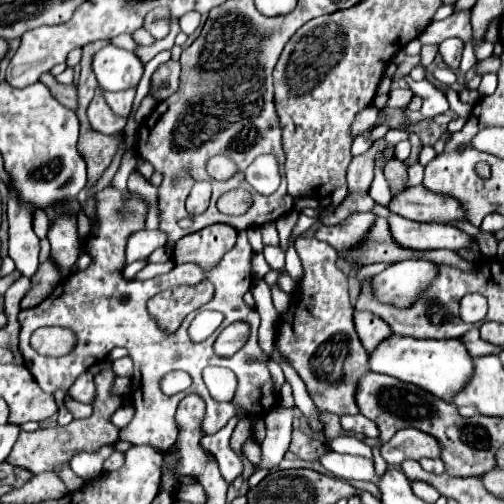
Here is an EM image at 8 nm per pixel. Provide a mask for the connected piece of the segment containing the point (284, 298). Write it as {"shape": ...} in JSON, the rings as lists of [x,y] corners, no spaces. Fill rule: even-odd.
{"shape":[[[272,285],[272,299],[274,299],[274,307],[278,313],[286,311],[288,309],[288,303],[290,303],[290,295],[288,293],[282,293],[276,285]]]}

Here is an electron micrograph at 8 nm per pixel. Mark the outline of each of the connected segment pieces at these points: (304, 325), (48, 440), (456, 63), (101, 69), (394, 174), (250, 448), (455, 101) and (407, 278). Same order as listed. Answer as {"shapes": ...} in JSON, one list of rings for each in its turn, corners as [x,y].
{"shapes":[[[[298,237],[294,245],[304,275],[300,279],[300,291],[292,295],[290,309],[278,319],[274,335],[276,347],[298,371],[318,409],[336,415],[356,415],[354,387],[360,375],[368,371],[368,353],[360,347],[360,339],[354,331],[354,307],[348,301],[348,277],[336,265],[336,251],[332,245],[312,241],[312,237]]],[[[108,369],[100,375],[94,377],[94,383],[96,383],[96,395],[94,395],[94,401],[92,401],[92,415],[84,421],[72,421],[70,425],[66,427],[48,427],[48,429],[36,429],[32,433],[20,433],[18,435],[18,441],[14,443],[12,447],[12,453],[8,455],[8,463],[14,465],[14,467],[22,467],[26,471],[30,471],[32,475],[38,475],[42,471],[56,471],[60,465],[68,463],[72,455],[76,455],[79,452],[93,452],[93,449],[98,449],[103,444],[106,444],[109,440],[117,440],[120,429],[114,427],[108,417],[118,409],[122,407],[123,401],[127,396],[110,395],[110,389],[112,389],[112,379],[114,379],[114,371]]],[[[446,39],[446,41],[440,43],[442,61],[444,61],[452,71],[458,71],[458,67],[460,67],[462,47],[464,47],[464,43],[462,43],[460,39]]],[[[106,45],[92,57],[92,71],[102,91],[124,91],[140,83],[144,67],[132,51]]],[[[390,159],[390,163],[384,167],[384,175],[386,175],[388,183],[390,183],[392,193],[404,189],[402,183],[404,183],[404,179],[406,179],[406,167],[404,167],[402,161],[398,161],[398,159]]],[[[252,434],[248,435],[244,447],[242,447],[242,455],[250,461],[250,463],[260,463],[260,445],[258,441],[252,437]]],[[[448,89],[446,91],[446,97],[449,102],[450,109],[454,111],[458,117],[467,119],[470,116],[472,106],[462,103],[458,92]]],[[[426,259],[400,261],[374,275],[374,295],[396,307],[410,307],[436,275],[436,263]]]]}

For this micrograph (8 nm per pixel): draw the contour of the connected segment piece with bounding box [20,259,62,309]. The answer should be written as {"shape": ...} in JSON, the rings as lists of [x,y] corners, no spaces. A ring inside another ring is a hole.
{"shape":[[[52,259],[40,263],[38,271],[30,277],[32,287],[30,287],[30,291],[26,293],[26,297],[22,299],[20,307],[22,307],[22,309],[28,309],[28,307],[34,307],[34,305],[42,303],[46,297],[52,295],[52,291],[54,291],[56,285],[60,283],[60,277],[62,277],[62,273],[60,273],[58,265],[56,265]]]}

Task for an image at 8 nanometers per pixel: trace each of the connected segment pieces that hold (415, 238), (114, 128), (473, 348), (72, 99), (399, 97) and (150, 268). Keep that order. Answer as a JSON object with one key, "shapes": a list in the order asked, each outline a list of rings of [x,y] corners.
{"shapes":[[[[388,215],[388,227],[392,239],[402,249],[412,251],[430,251],[430,249],[450,249],[458,251],[460,247],[470,245],[470,235],[446,223],[416,223],[400,215]]],[[[100,91],[94,95],[92,103],[88,105],[88,121],[92,125],[94,131],[98,133],[104,133],[104,135],[114,135],[114,133],[120,133],[126,125],[126,119],[124,117],[118,117],[112,113],[112,109],[104,103],[104,99],[100,99]]],[[[476,327],[470,329],[470,331],[466,331],[466,333],[460,337],[460,341],[464,343],[466,351],[468,351],[472,357],[480,357],[480,355],[498,355],[498,353],[502,351],[502,347],[492,347],[490,343],[484,343],[484,341],[480,339],[480,333],[478,333]]],[[[44,73],[40,77],[40,83],[44,83],[50,89],[50,93],[60,105],[68,109],[76,109],[76,85],[60,85],[52,73]]],[[[392,89],[388,93],[388,101],[384,107],[406,107],[412,99],[412,91],[410,89]]],[[[168,259],[166,263],[150,263],[146,265],[136,277],[138,279],[150,279],[150,277],[156,277],[156,275],[164,275],[164,273],[170,273],[174,269],[174,259]]]]}

